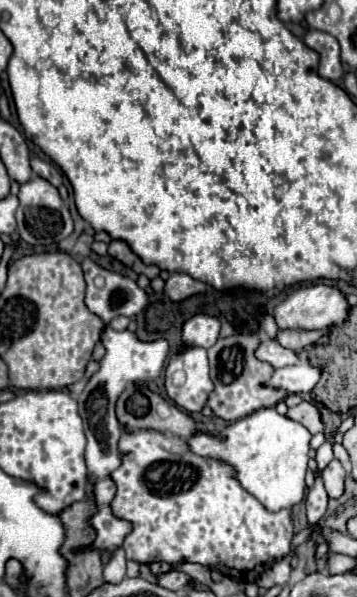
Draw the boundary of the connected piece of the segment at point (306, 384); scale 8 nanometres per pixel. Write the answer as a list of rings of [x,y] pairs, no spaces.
[[[301,363],[293,367],[277,369],[269,381],[273,387],[283,387],[287,393],[307,395],[313,391],[317,381],[321,379],[321,367],[313,363]]]

